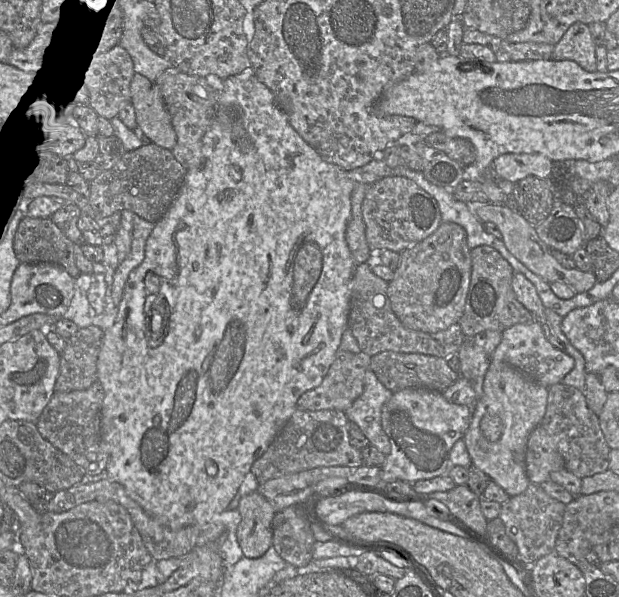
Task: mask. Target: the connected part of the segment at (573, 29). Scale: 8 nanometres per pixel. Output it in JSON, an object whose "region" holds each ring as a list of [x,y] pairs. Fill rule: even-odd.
{"region":[[[574,23],[564,33],[560,41],[554,46],[551,59],[555,61],[571,60],[576,62],[587,72],[596,69],[596,44],[589,26],[584,23]]]}

